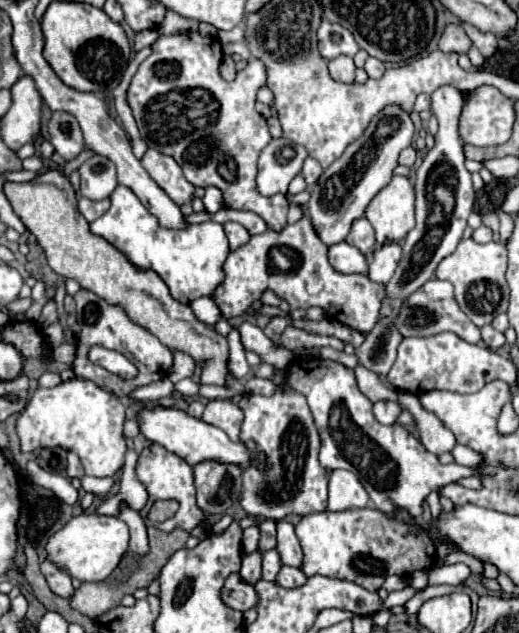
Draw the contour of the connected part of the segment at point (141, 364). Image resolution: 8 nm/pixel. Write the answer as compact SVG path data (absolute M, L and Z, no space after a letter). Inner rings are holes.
M90 290L76 292L74 300L76 300L78 324L82 328L80 334L78 334L76 358L74 358L74 364L72 364L78 378L90 380L90 382L98 384L100 388L104 388L106 392L112 392L116 396L130 396L136 388L146 386L146 384L156 382L156 380L162 380L170 372L172 362L174 362L174 354L156 336L152 336L146 328L134 324L120 306L112 306L112 304L104 302L100 296L96 296ZM94 344L102 344L102 346L106 346L110 350L116 350L116 352L122 352L124 356L128 356L136 364L138 376L134 380L122 380L120 376L114 376L114 374L106 372L104 368L98 368L96 364L92 364L88 360L88 350Z

